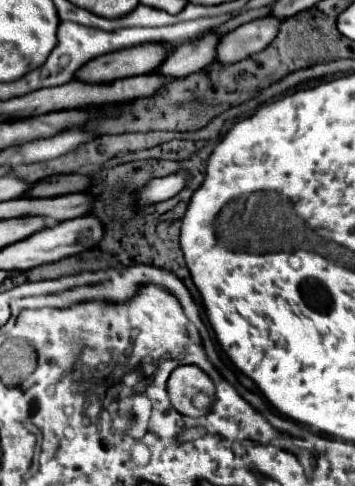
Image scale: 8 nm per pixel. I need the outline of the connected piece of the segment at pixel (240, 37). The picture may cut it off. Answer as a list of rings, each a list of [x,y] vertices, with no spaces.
[[[265,16],[253,22],[247,22],[239,26],[237,30],[229,32],[217,46],[217,60],[221,64],[231,64],[237,60],[243,60],[251,54],[257,54],[265,46],[269,46],[269,40],[273,40],[279,32],[281,18]]]

